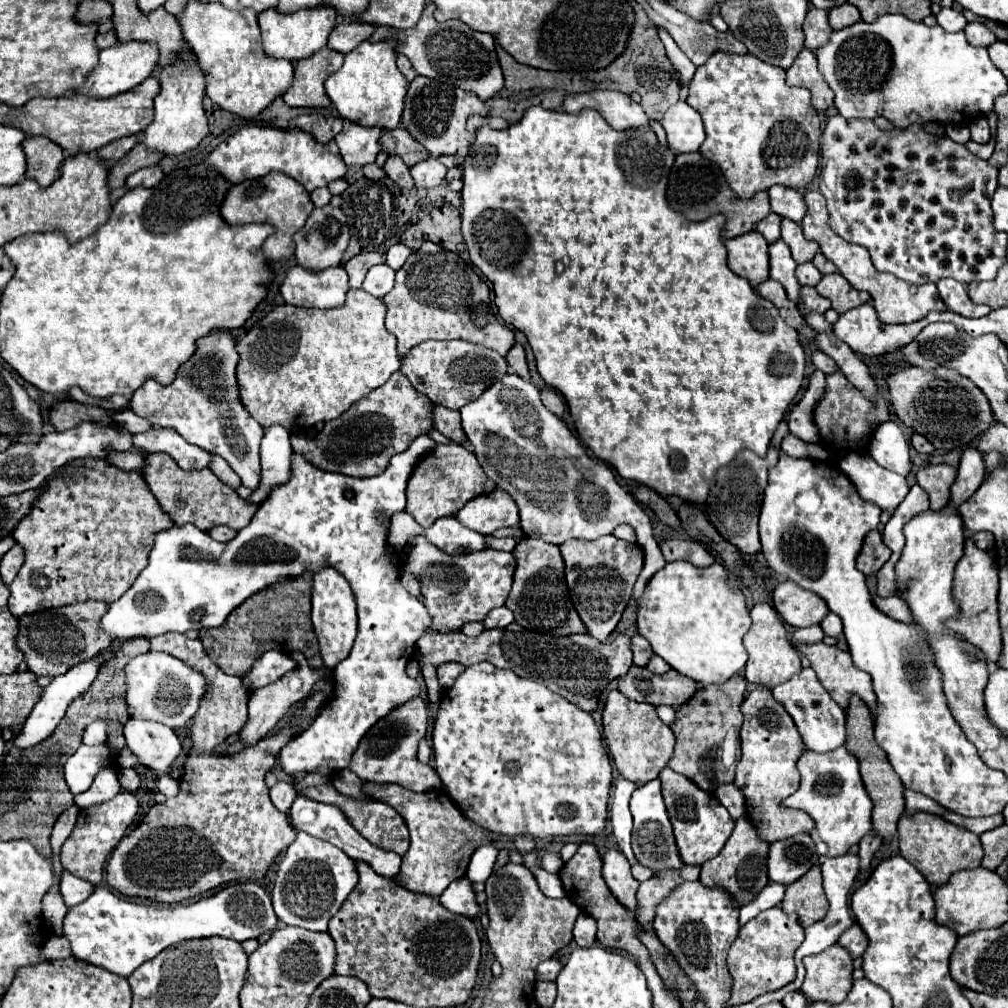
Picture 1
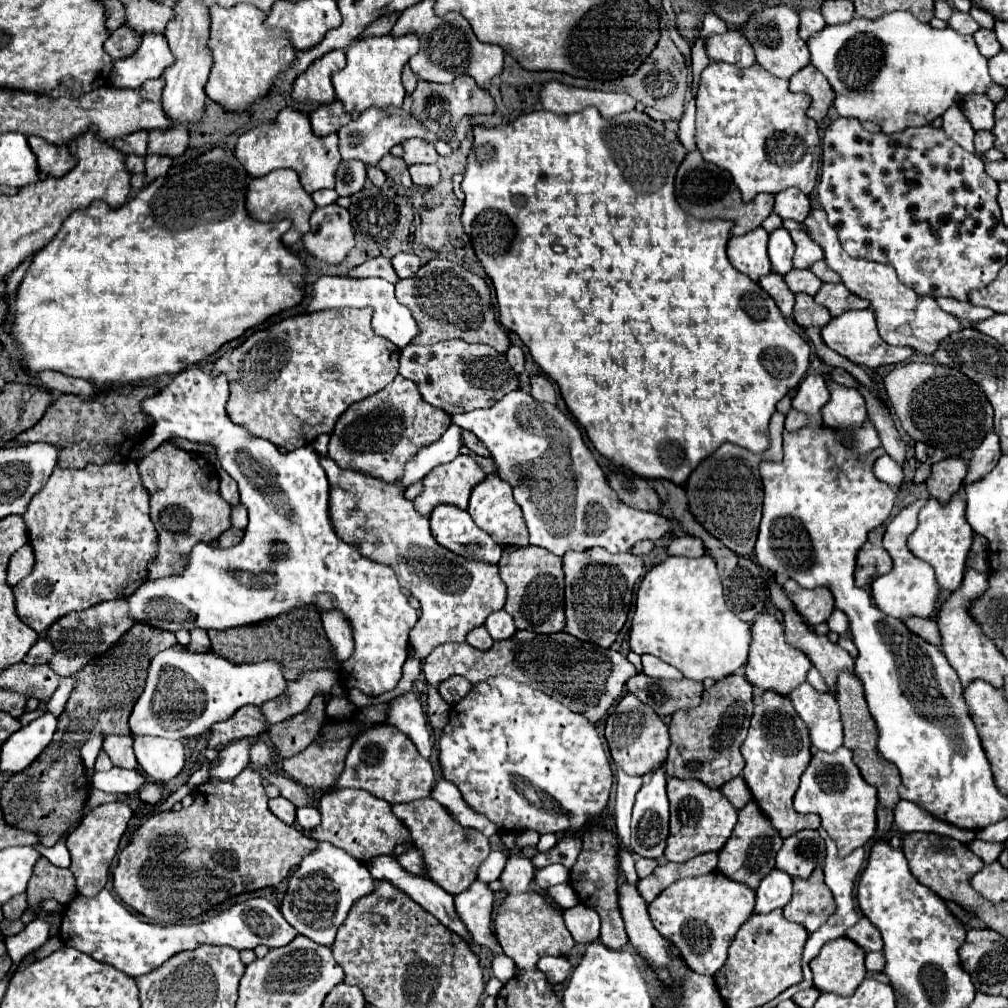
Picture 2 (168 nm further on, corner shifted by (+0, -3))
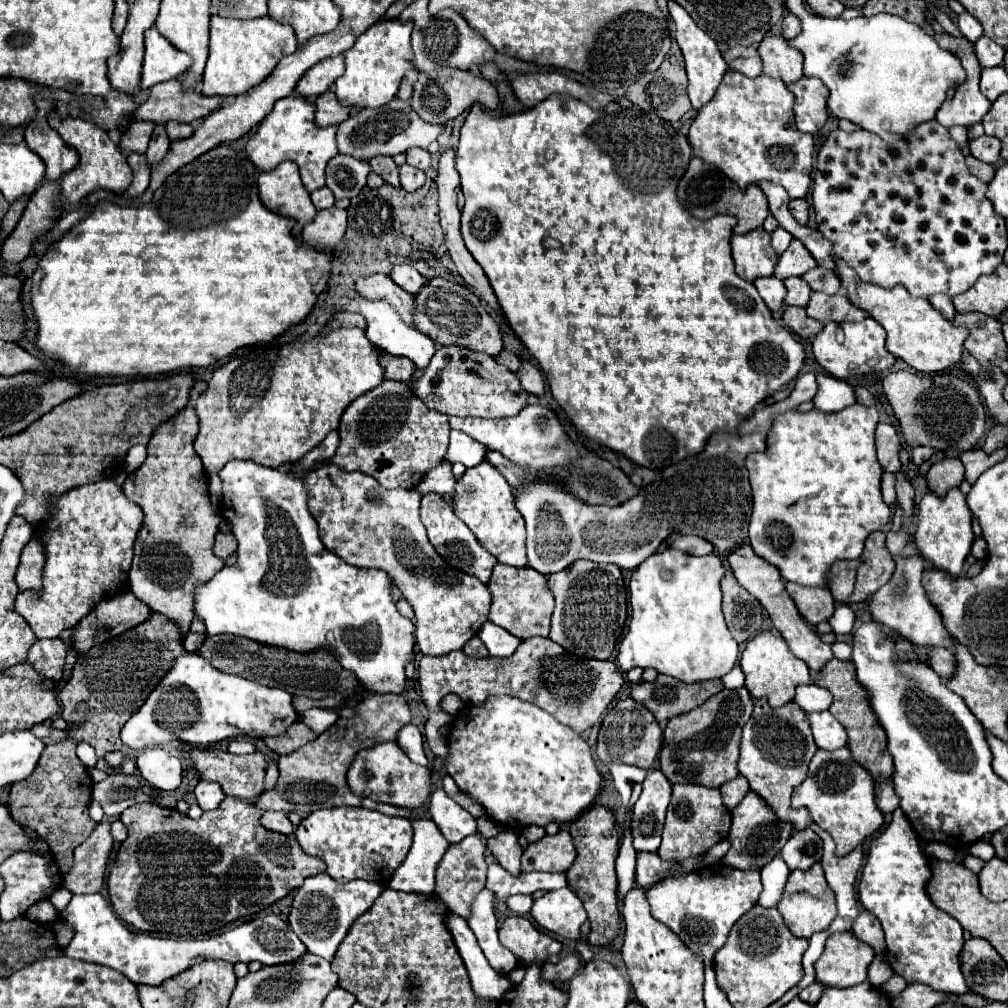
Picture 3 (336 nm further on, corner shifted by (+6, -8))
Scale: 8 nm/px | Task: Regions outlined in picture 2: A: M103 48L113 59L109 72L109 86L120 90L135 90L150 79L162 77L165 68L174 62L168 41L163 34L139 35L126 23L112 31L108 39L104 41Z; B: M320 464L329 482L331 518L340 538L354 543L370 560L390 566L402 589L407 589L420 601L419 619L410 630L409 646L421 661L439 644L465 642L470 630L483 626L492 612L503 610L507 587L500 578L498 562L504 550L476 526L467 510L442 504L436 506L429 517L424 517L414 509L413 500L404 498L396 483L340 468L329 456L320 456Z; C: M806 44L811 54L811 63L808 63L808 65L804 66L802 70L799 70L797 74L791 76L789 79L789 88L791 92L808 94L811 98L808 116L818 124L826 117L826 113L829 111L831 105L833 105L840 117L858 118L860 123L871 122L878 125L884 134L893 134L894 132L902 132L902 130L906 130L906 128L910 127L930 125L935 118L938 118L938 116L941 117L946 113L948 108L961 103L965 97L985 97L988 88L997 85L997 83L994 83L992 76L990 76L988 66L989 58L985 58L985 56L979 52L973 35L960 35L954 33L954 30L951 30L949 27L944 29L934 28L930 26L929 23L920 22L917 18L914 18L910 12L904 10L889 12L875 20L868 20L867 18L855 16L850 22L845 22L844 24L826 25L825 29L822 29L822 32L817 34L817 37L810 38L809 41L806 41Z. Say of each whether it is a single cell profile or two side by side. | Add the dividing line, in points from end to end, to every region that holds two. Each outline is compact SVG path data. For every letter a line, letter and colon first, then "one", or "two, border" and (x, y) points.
A: two, border (142, 35), (133, 52), (124, 57), (113, 59)
B: two, border (429, 517), (430, 533), (439, 543), (460, 555), (497, 563)
C: two, border (810, 63), (829, 83), (830, 89), (834, 94), (833, 104)

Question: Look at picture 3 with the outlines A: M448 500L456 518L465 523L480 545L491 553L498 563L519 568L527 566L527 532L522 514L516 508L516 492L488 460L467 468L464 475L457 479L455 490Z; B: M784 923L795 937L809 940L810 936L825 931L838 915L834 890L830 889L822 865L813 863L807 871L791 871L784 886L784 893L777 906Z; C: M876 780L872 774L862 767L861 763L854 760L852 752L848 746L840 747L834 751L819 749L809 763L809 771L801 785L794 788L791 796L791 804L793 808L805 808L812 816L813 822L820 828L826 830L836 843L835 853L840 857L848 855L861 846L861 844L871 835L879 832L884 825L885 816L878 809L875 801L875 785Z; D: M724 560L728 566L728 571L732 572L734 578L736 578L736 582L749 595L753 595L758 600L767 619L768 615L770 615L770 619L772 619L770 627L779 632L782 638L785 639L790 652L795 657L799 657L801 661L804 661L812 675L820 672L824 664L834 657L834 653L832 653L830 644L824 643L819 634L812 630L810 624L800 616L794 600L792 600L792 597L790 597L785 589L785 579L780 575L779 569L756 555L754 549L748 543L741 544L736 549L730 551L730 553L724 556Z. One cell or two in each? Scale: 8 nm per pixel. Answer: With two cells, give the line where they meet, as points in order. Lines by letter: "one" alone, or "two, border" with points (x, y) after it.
A: one
B: one
C: one
D: one

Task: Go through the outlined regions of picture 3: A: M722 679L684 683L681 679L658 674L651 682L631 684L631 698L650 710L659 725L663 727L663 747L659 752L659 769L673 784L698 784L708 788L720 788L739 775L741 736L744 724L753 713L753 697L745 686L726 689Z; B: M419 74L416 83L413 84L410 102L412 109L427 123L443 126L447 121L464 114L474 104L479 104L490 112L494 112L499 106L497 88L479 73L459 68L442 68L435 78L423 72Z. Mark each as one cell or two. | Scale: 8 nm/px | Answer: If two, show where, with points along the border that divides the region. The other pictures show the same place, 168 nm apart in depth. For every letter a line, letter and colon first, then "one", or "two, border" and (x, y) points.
A: two, border (724, 688), (694, 708), (682, 714), (672, 716), (663, 727)
B: one

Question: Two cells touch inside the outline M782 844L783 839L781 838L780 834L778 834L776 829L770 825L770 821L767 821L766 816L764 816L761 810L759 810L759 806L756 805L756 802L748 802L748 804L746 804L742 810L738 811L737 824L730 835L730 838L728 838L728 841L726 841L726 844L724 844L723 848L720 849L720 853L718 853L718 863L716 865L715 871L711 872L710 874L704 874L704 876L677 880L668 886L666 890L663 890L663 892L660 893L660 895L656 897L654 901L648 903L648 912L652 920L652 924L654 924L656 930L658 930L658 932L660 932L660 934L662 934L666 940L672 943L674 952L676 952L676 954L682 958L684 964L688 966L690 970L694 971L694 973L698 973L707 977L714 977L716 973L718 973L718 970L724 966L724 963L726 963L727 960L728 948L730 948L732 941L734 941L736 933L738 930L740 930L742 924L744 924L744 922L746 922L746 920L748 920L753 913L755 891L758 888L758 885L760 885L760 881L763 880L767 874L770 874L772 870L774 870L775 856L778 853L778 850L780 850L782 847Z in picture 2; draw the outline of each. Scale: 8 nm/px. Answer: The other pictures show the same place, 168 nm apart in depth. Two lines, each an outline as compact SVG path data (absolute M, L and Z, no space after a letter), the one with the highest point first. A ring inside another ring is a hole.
M748 802L742 810L738 811L737 824L718 853L715 871L733 882L744 883L748 888L756 891L760 881L774 870L775 856L782 844L783 839L780 834L770 825L770 821L767 821L756 802Z
M717 871L711 872L710 874L704 874L704 876L698 876L693 878L683 878L681 880L677 880L673 882L666 890L663 890L662 893L654 901L651 903L648 903L648 912L650 915L650 918L652 920L652 924L654 924L656 930L666 938L666 940L670 941L674 947L674 952L678 954L682 960L684 961L684 964L690 968L690 970L694 971L694 973L698 973L703 976L707 977L714 977L716 973L718 973L718 970L724 966L724 963L726 963L727 960L727 953L728 948L730 948L730 945L732 944L732 941L734 941L734 938L736 937L736 933L738 930L740 930L740 927L742 927L742 924L750 918L750 916L753 913L755 903L755 891L748 888L748 886L744 885L744 883L741 882L733 882L730 880L730 878L726 878L726 876L723 876L720 873L717 873Z

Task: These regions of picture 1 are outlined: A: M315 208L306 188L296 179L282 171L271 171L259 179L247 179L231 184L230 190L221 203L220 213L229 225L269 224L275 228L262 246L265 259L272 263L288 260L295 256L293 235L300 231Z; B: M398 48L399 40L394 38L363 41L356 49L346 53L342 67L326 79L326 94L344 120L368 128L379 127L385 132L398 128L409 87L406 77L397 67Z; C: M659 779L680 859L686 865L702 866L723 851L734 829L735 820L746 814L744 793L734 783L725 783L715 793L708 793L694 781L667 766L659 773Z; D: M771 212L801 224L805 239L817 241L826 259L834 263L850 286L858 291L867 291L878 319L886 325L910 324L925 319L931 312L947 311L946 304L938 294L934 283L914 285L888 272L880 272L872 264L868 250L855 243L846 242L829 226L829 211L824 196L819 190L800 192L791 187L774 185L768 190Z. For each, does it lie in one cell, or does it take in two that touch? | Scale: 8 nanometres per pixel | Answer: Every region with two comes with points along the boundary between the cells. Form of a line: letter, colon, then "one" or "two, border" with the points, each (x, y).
A: one
B: one
C: two, border (715, 793), (717, 800), (734, 820)
D: two, border (803, 192), (806, 210), (801, 223)

